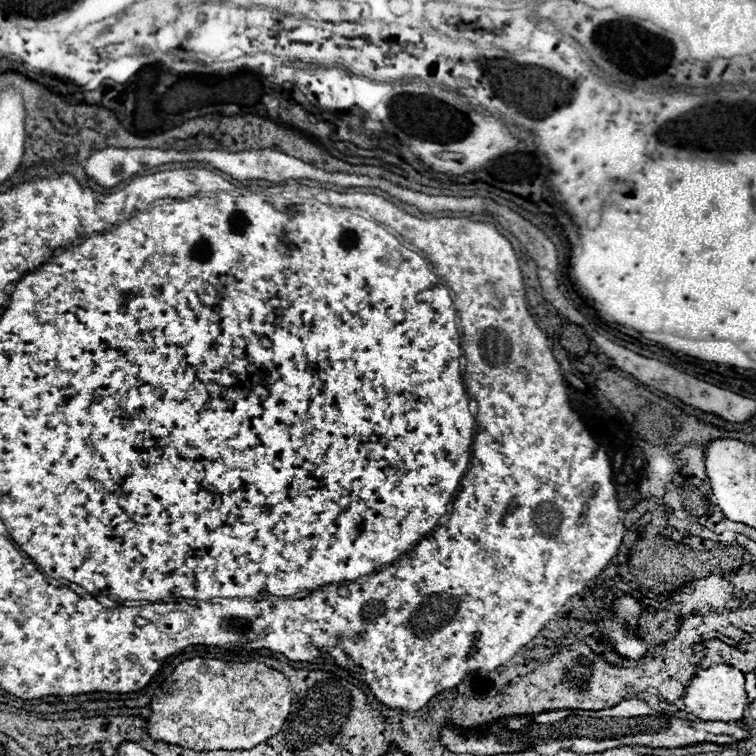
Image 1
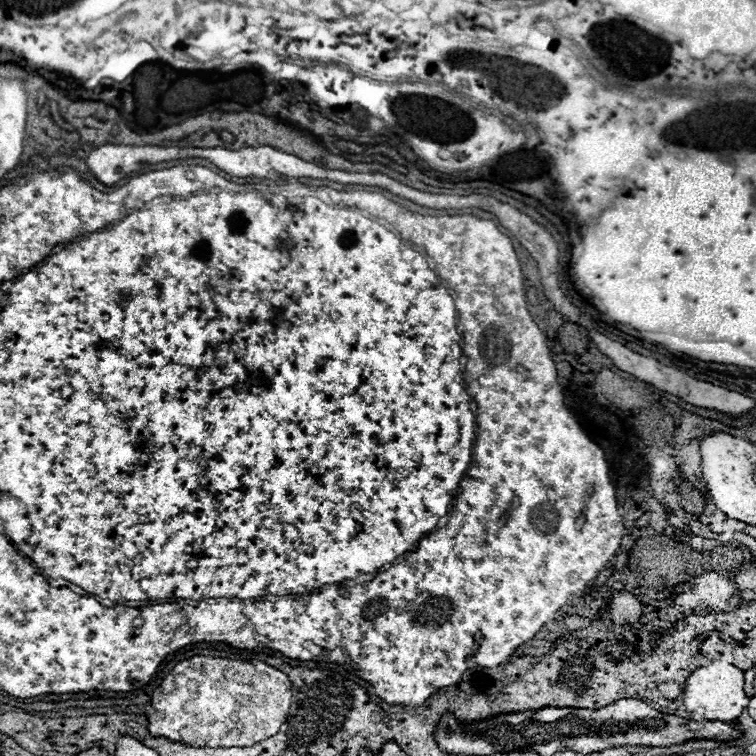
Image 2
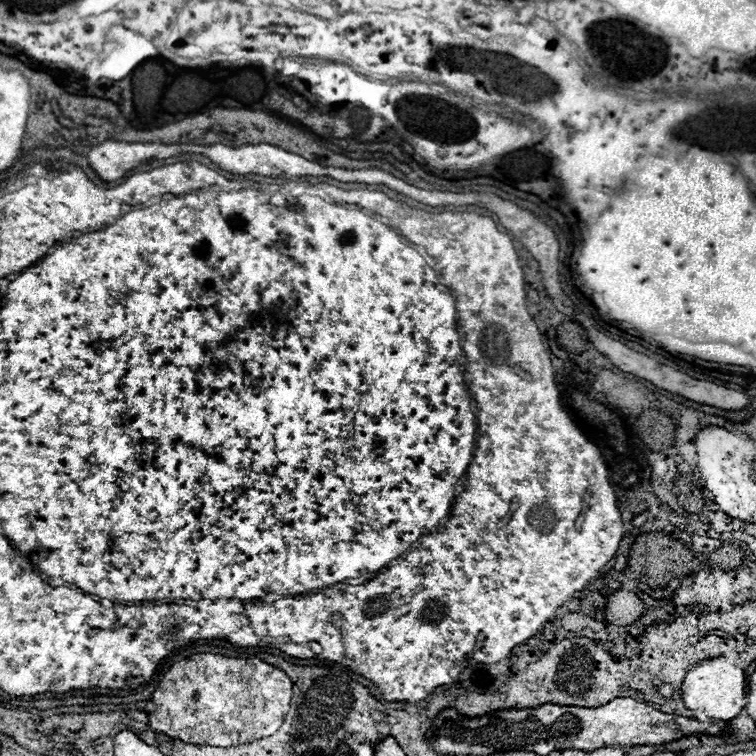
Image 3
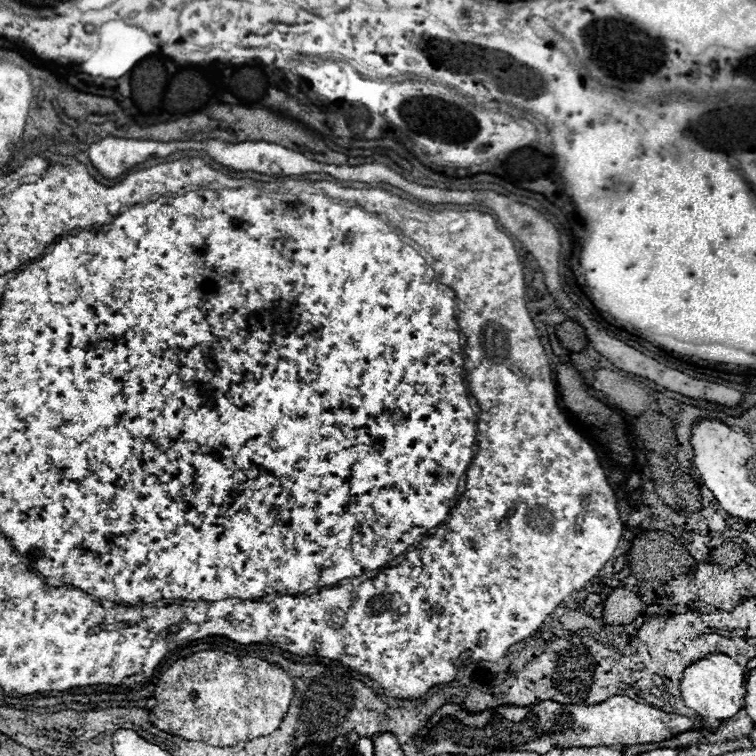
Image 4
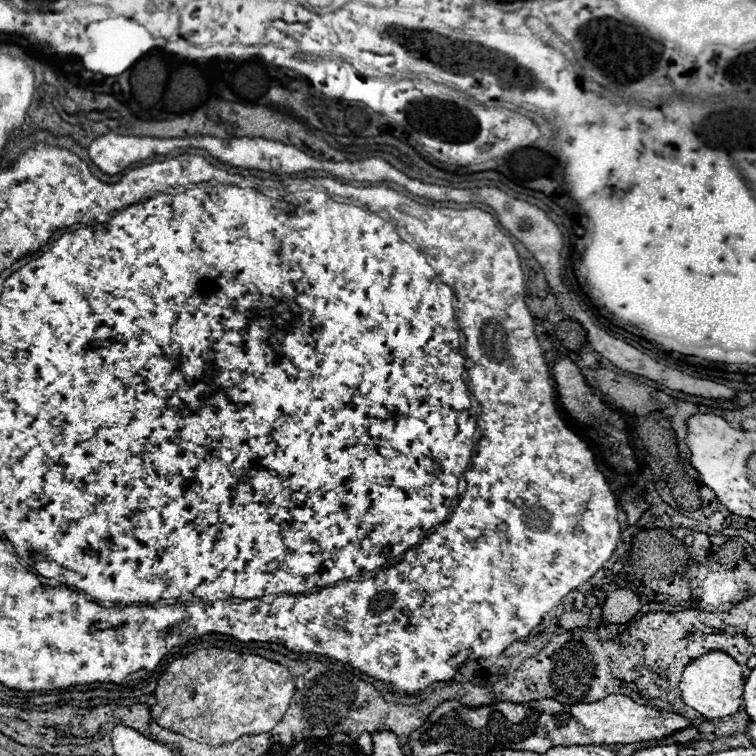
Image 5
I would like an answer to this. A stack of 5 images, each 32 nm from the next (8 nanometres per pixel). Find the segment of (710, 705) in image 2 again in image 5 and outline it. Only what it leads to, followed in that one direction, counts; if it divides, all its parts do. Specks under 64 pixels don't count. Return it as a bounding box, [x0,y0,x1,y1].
[680,652,744,720]

